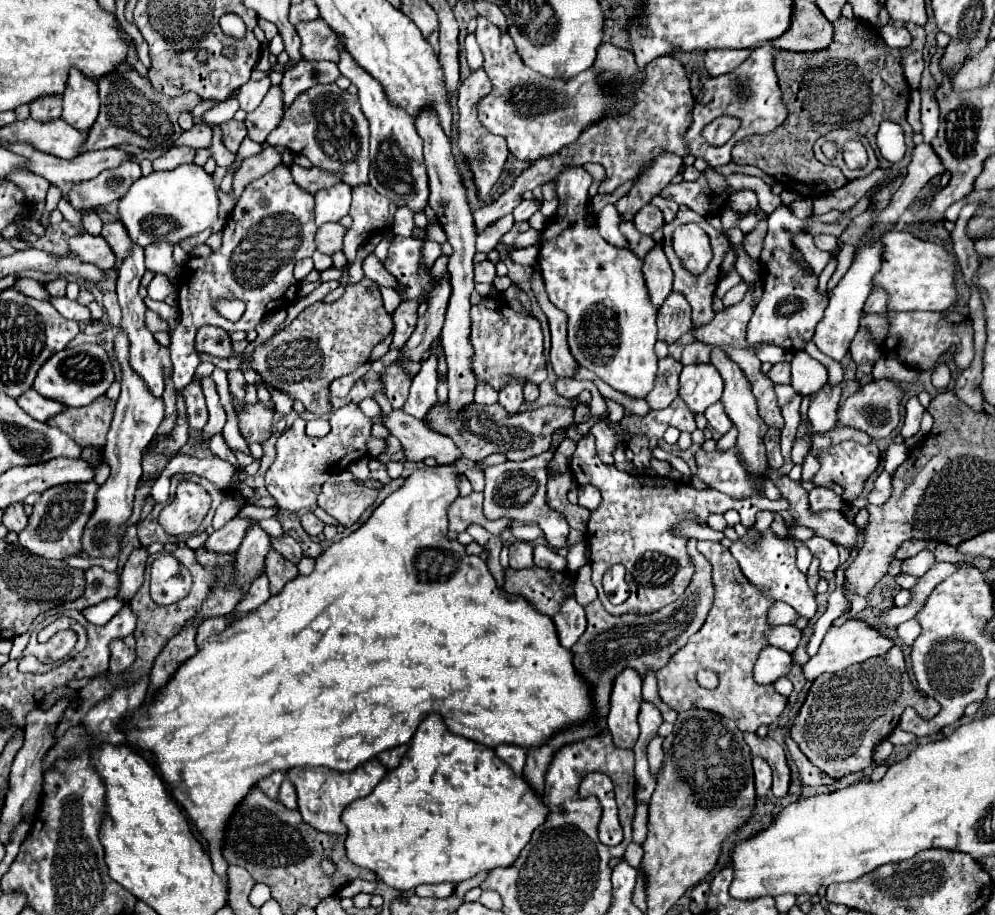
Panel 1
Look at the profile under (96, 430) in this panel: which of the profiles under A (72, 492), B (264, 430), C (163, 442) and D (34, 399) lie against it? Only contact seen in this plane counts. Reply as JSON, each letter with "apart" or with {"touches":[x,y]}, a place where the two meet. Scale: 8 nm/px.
{"A":"apart","B":"apart","C":"apart","D":{"touches":[55,414]}}

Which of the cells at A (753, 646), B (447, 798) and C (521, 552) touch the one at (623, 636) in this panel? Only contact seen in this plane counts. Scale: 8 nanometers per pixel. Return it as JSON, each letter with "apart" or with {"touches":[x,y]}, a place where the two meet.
{"A":{"touches":[707,612]},"B":{"touches":[531,787]},"C":"apart"}

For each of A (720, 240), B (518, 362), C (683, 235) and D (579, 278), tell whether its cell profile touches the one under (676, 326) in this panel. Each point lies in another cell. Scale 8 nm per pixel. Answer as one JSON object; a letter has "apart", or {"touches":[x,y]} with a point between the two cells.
{"A":{"touches":[688,304]},"B":"apart","C":"apart","D":{"touches":[656,323]}}

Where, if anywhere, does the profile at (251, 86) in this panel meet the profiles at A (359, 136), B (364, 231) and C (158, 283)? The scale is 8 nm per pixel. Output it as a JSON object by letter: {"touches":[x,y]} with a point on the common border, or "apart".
{"A":"apart","B":"apart","C":"apart"}

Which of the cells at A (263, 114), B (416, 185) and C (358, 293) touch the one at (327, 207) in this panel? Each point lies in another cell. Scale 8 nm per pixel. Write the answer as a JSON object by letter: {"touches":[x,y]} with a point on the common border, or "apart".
{"A":"apart","B":"apart","C":"apart"}

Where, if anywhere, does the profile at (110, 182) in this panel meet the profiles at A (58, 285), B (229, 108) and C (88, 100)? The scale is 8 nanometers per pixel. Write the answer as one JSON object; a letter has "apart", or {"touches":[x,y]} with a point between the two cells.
{"A":"apart","B":"apart","C":"apart"}

